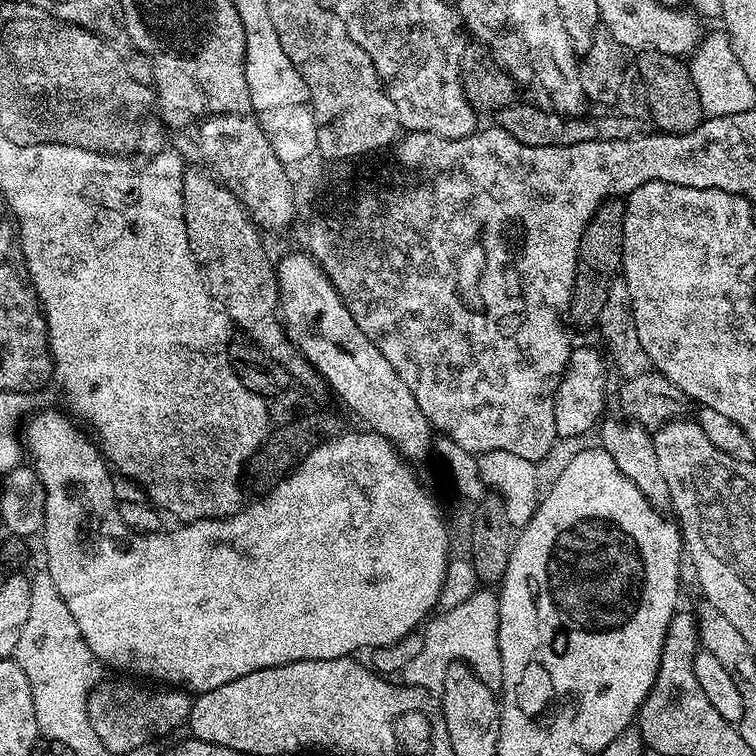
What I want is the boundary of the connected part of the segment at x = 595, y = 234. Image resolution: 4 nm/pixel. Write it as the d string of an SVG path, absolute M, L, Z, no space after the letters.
M620 198L605 200L586 226L584 237L578 246L576 281L572 291L572 304L568 308L568 316L573 325L576 323L588 328L591 324L593 327L599 321L602 314L602 302L606 302L606 294L610 290L612 281L617 279L618 273L621 271L624 262L624 251L622 250L624 205L625 201Z

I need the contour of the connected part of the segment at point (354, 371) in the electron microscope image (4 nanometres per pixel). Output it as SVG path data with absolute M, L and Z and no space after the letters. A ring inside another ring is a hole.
M307 251L292 252L275 265L280 288L280 312L289 339L305 360L330 384L341 402L361 420L365 429L382 434L409 462L433 455L434 429L414 402L410 386L398 378L394 366L382 358L382 350L358 330L358 322L346 310L338 290Z

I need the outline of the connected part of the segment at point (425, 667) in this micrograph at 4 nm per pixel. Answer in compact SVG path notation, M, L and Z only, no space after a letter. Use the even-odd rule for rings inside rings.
M437 611L427 621L423 629L424 645L415 659L407 663L402 671L402 680L413 688L425 690L439 689L444 682L446 670L454 663L463 662L486 686L499 690L502 686L502 650L498 650L498 626L500 625L499 611L468 612Z

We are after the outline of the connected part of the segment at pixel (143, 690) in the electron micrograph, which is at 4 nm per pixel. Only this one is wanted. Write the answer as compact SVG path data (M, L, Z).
M132 678L116 679L120 680L105 679L88 694L90 726L94 726L94 734L102 738L102 746L106 746L109 754L127 754L143 744L151 745L152 740L174 731L179 724L181 727L187 721L193 701L187 691L171 686L147 688L144 685L147 683Z

